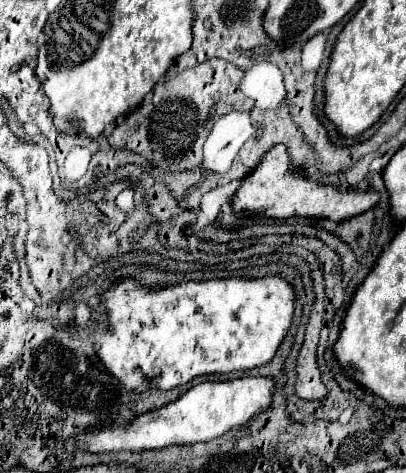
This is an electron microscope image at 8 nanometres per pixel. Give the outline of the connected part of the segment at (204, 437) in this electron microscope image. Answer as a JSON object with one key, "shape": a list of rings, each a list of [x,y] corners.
{"shape":[[[243,377],[231,381],[205,381],[191,387],[177,401],[149,411],[137,417],[129,427],[103,427],[89,429],[77,437],[77,447],[89,453],[113,453],[113,451],[143,451],[161,449],[169,445],[211,441],[227,433],[237,425],[245,425],[251,417],[271,407],[275,383],[265,377]]]}

